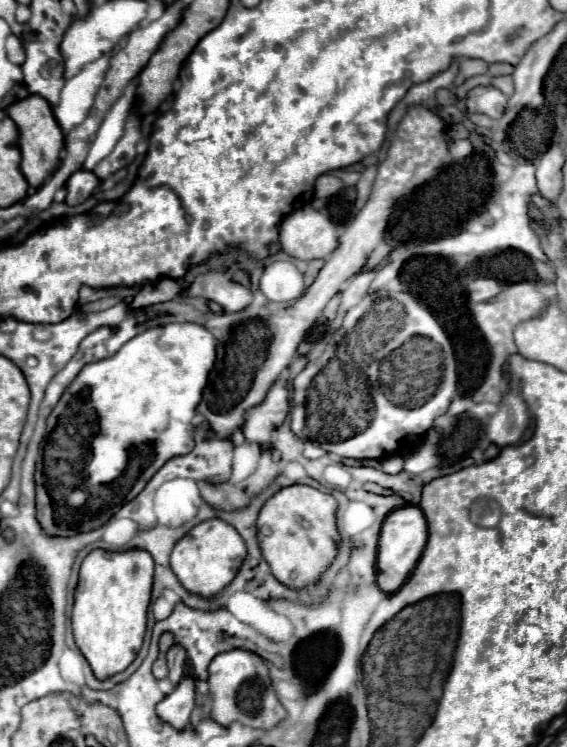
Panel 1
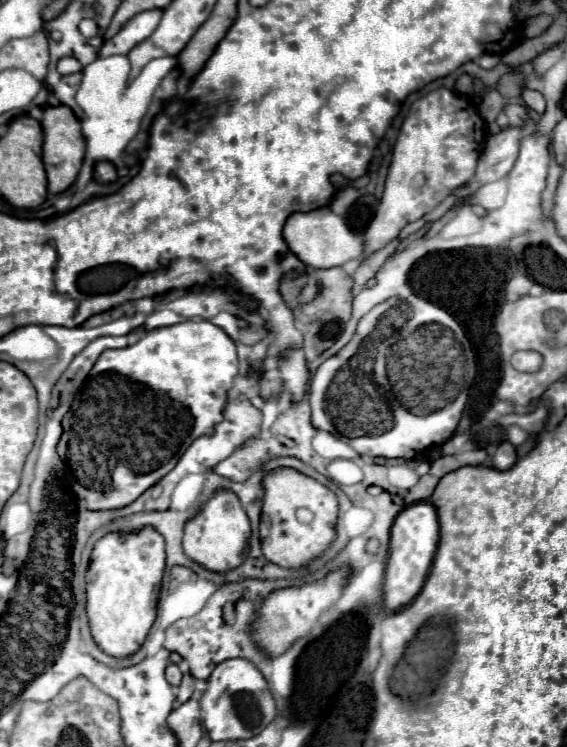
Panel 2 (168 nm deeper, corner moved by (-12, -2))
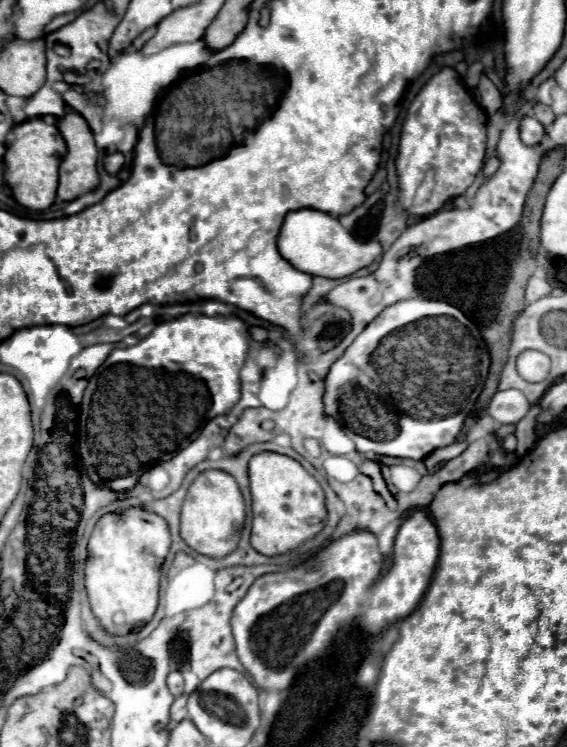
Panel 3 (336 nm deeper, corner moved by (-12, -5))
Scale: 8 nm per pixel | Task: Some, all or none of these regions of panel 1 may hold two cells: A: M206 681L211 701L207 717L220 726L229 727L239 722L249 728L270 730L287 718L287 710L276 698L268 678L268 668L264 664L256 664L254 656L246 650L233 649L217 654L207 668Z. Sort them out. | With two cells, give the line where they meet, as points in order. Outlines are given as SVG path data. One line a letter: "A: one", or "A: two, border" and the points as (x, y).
A: one

